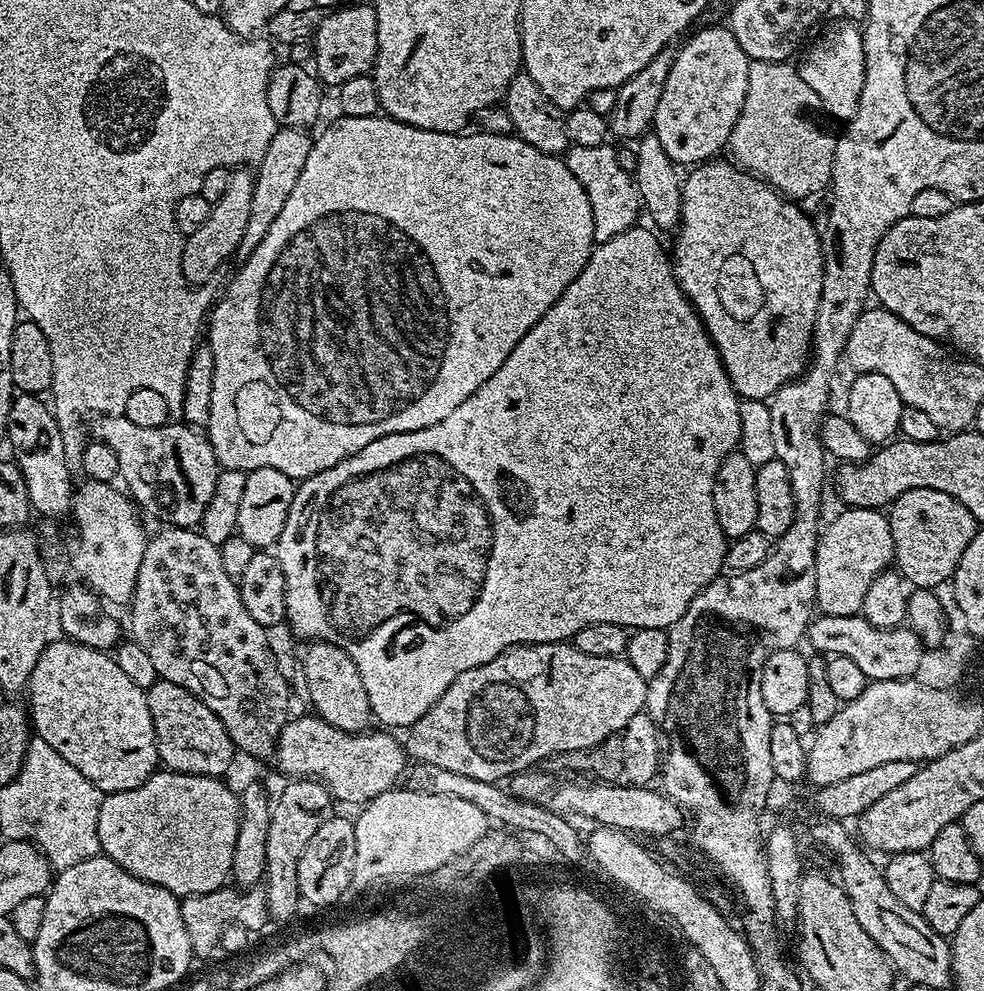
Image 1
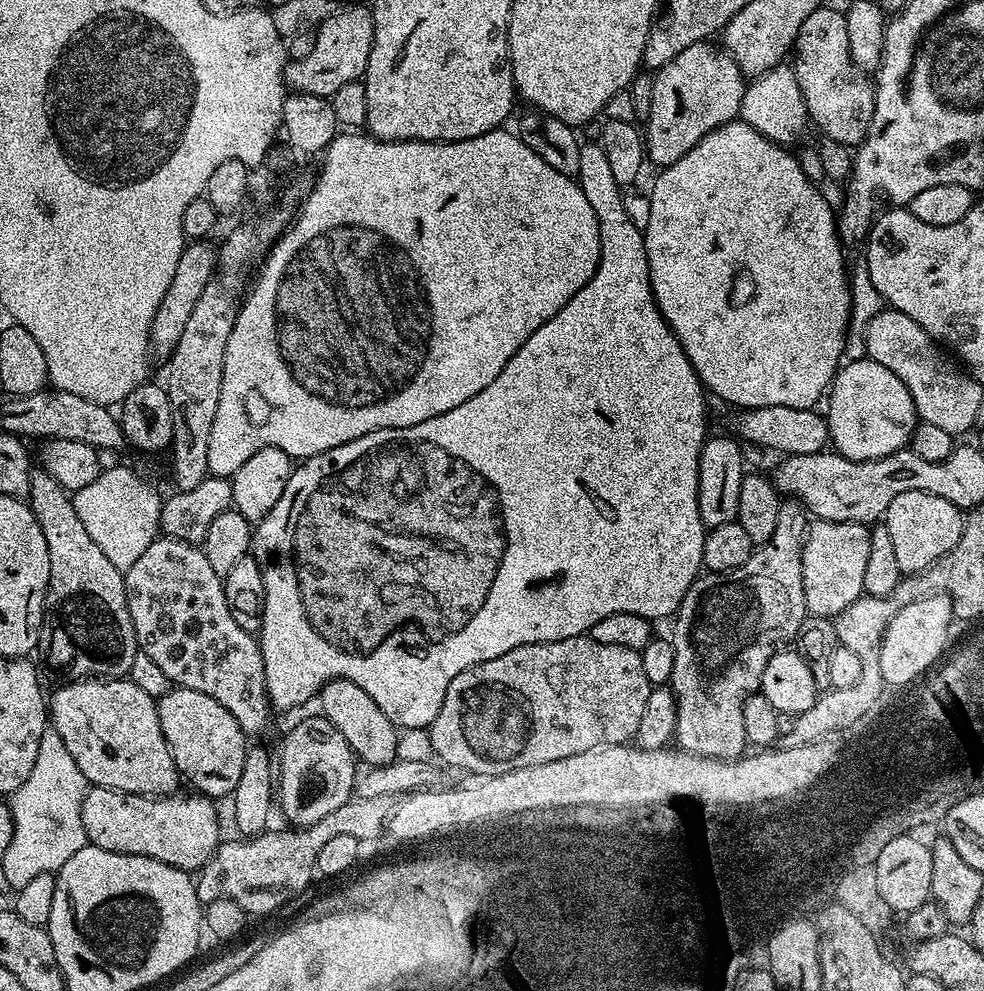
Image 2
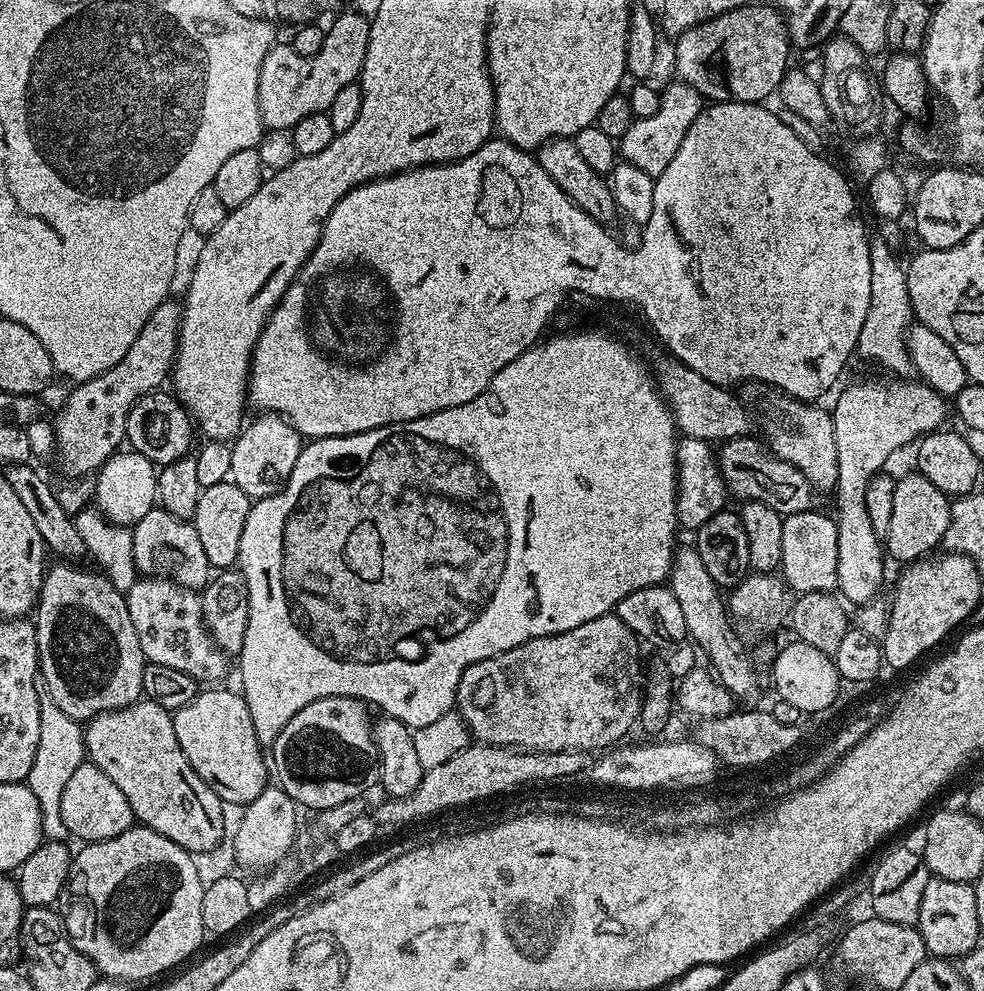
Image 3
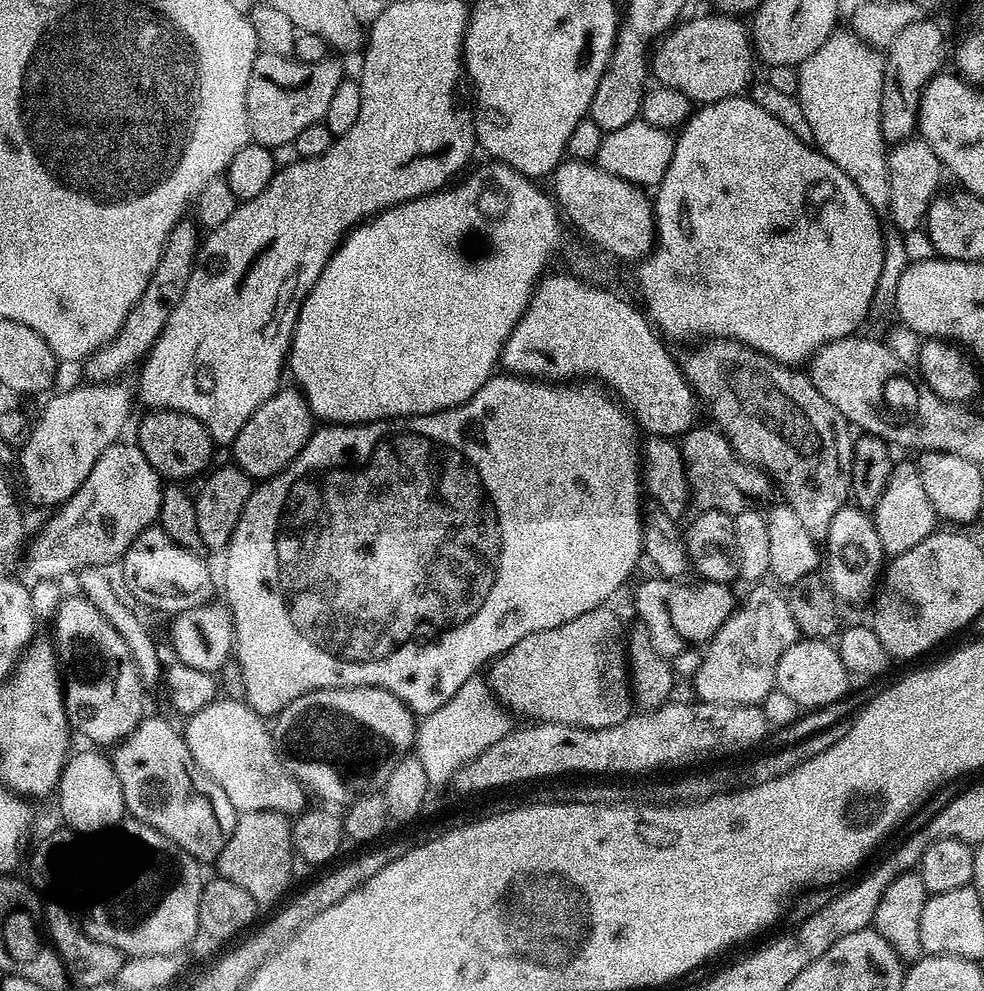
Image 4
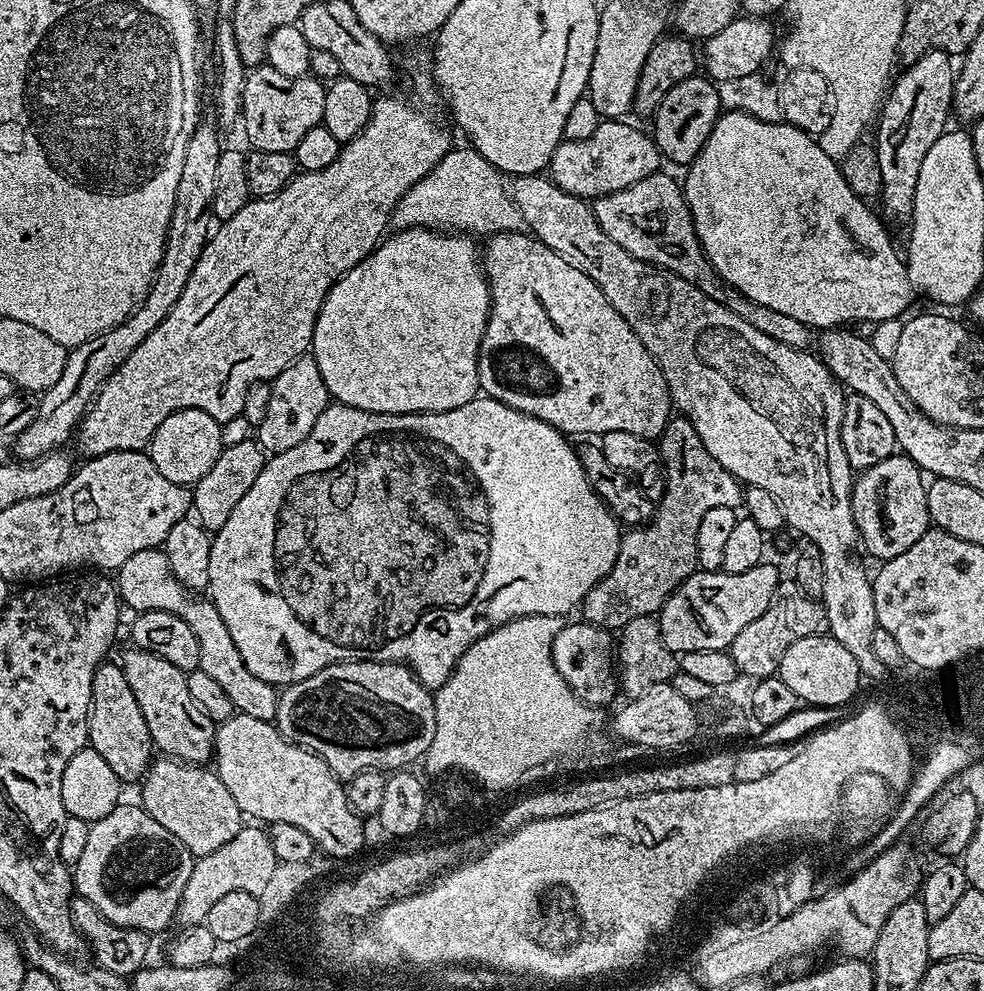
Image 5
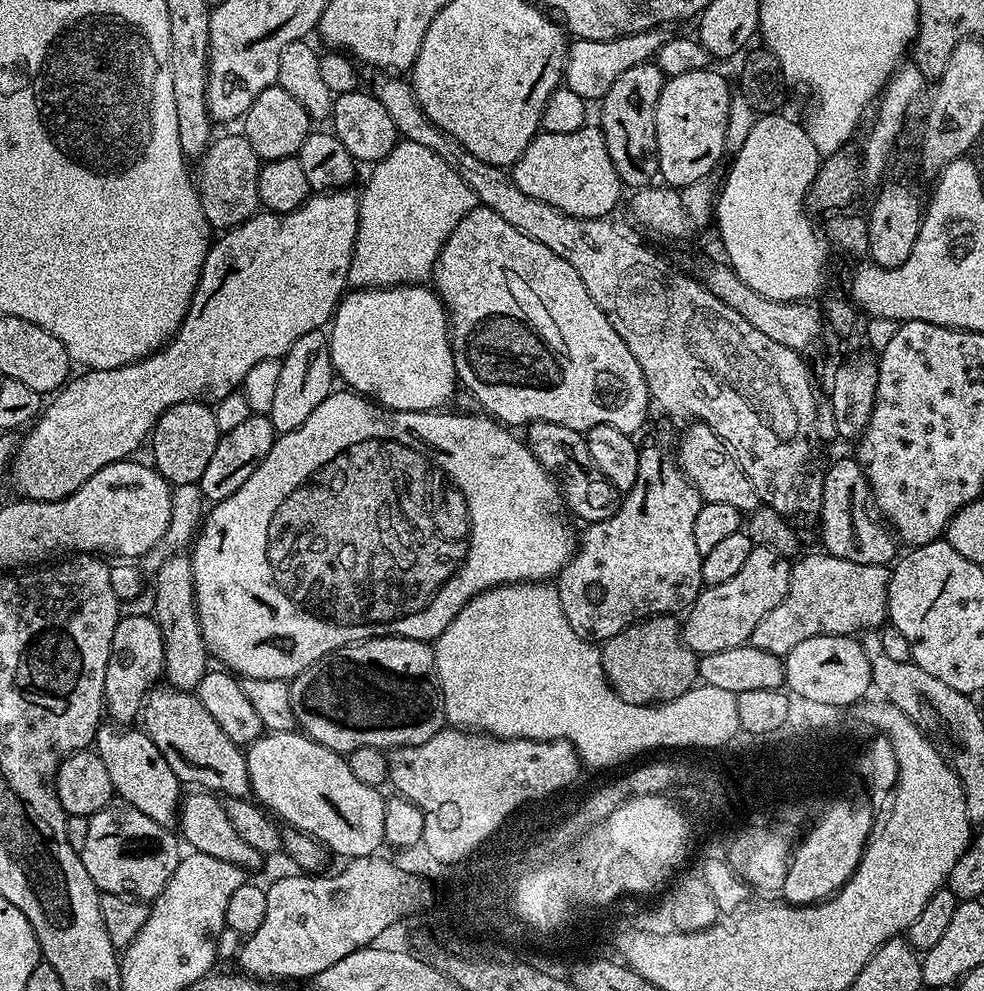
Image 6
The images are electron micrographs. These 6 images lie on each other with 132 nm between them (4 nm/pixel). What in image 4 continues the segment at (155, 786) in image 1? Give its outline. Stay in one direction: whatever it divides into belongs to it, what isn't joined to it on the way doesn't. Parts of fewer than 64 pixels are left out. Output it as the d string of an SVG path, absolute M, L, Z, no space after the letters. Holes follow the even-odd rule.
M103 751L80 752L69 755L64 763L58 785L60 796L60 812L64 815L63 823L71 828L73 833L100 832L107 833L115 829L125 819L124 795L122 782L118 782L118 774L114 770L111 759L104 756Z

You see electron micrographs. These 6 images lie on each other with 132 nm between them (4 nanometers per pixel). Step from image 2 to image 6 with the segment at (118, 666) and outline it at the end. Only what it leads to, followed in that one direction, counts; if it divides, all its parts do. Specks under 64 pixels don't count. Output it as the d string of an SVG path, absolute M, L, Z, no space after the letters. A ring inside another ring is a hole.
M101 723L96 732L94 751L102 758L102 766L106 766L110 774L113 793L123 803L134 806L134 810L142 810L146 818L154 818L154 822L164 828L172 828L177 823L182 803L182 782L174 770L170 770L170 762L162 758L162 750L154 746L147 732L136 726Z

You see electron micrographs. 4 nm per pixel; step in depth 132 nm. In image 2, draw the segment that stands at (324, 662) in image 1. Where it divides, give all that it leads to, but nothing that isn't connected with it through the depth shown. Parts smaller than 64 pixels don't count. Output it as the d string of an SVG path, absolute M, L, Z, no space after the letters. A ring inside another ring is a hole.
M331 680L320 691L319 711L350 742L350 750L357 761L366 762L372 768L382 767L397 759L400 737L393 717L382 714L382 706L364 689L364 685L354 686L349 680Z

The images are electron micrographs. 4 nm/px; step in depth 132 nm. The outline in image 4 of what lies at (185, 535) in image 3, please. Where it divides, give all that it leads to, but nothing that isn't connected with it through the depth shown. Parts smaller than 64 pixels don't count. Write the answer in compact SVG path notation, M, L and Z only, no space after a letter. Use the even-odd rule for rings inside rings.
M151 526L134 538L119 563L126 586L137 605L145 604L156 612L175 614L194 610L213 599L212 572L202 557L200 552L192 552L174 542L163 528Z

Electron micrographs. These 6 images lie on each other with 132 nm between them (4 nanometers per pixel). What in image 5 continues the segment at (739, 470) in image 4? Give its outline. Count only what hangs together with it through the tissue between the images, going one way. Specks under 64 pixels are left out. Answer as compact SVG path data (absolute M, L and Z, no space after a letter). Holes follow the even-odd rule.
M676 414L669 419L663 434L658 437L658 451L660 463L664 465L664 492L658 498L652 519L621 535L618 558L610 574L606 574L606 578L602 578L592 587L584 598L583 619L587 623L597 624L599 628L619 630L626 626L626 622L639 616L656 616L662 605L670 598L672 591L697 571L698 525L702 523L706 510L714 506L739 509L744 500L741 481L732 476L730 470L723 468L717 460L710 458L710 450L702 446L702 438L698 438L698 430L694 430L694 426L684 416Z

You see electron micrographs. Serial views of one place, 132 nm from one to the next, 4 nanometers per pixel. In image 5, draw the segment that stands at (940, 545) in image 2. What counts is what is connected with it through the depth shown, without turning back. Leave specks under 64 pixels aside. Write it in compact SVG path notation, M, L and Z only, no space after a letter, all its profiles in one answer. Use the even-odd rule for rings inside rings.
M893 454L878 466L870 466L865 472L859 473L852 482L852 516L856 519L856 530L862 541L862 548L872 556L877 556L877 561L883 562L902 554L902 550L910 550L922 534L926 534L930 527L928 519L928 489L925 477L920 467L903 454Z

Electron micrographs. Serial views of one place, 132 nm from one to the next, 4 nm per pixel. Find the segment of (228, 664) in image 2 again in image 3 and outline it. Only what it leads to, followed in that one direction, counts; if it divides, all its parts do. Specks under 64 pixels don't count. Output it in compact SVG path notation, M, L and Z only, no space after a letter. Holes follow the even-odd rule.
M146 576L134 582L126 593L126 599L130 622L134 622L134 634L138 634L138 646L142 646L147 663L182 670L182 674L190 674L190 678L204 686L227 681L224 679L228 676L230 657L208 633L204 602L197 589L187 588L164 576Z

